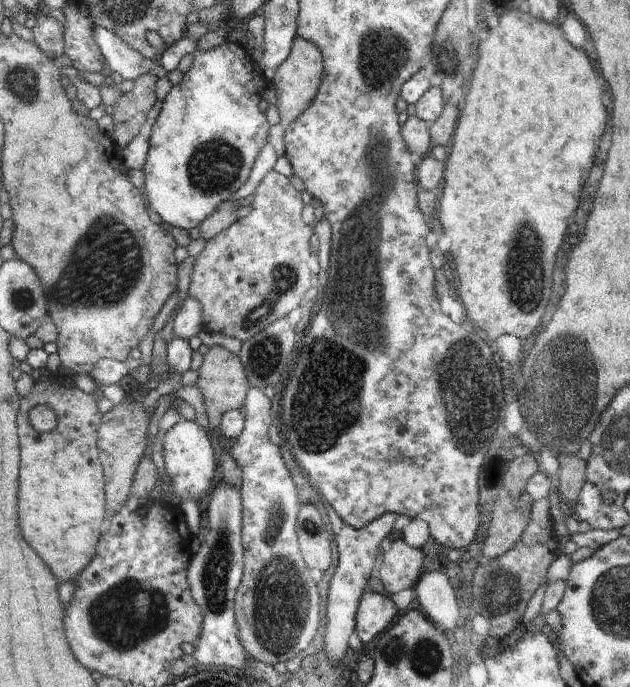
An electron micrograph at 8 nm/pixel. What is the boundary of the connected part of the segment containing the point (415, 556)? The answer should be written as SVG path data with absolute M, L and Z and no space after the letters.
M393 538L392 546L382 556L380 580L388 595L393 595L414 584L422 574L425 554L422 549L411 548L402 538Z

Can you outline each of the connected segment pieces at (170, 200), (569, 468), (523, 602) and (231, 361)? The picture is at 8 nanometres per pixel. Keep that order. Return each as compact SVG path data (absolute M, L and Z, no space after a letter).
M221 36L217 48L194 52L192 68L184 74L182 82L168 92L164 106L153 122L147 160L142 166L146 178L143 190L147 196L146 203L163 223L187 231L196 228L224 200L232 198L232 194L244 186L260 150L269 141L271 126L266 114L259 109L259 102L268 86L250 52L224 36Z
M560 454L558 456L560 462L560 469L558 470L558 484L557 491L559 495L564 496L570 501L578 501L582 486L586 482L586 461L579 458L579 456L568 456L568 454Z
M542 498L530 506L529 522L514 548L500 558L494 558L476 568L472 583L472 594L476 598L481 615L489 621L487 634L505 638L523 620L528 603L538 587L547 580L547 572L552 562L561 555L558 552L558 535L550 515L550 498Z
M212 346L203 356L204 360L199 369L197 387L202 392L206 404L206 416L210 428L219 427L222 416L228 410L240 410L245 404L245 397L249 390L249 383L238 354L230 353L222 346Z

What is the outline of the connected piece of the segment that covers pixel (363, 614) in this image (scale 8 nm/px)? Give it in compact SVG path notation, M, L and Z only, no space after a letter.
M365 592L356 612L355 632L362 643L370 642L377 634L384 632L390 622L396 620L398 610L387 595Z

